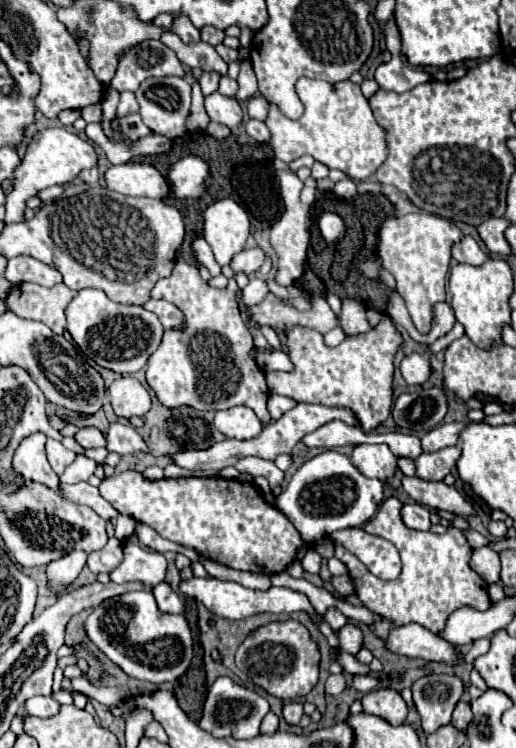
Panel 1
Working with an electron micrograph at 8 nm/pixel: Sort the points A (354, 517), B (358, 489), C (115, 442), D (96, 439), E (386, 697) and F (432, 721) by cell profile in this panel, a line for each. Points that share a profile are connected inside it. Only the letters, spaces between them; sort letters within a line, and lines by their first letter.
A B
C
D
E
F

